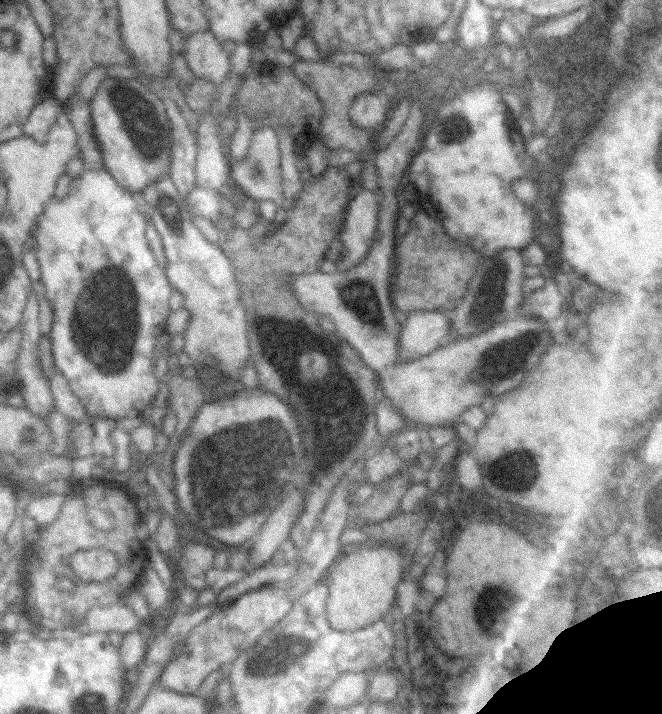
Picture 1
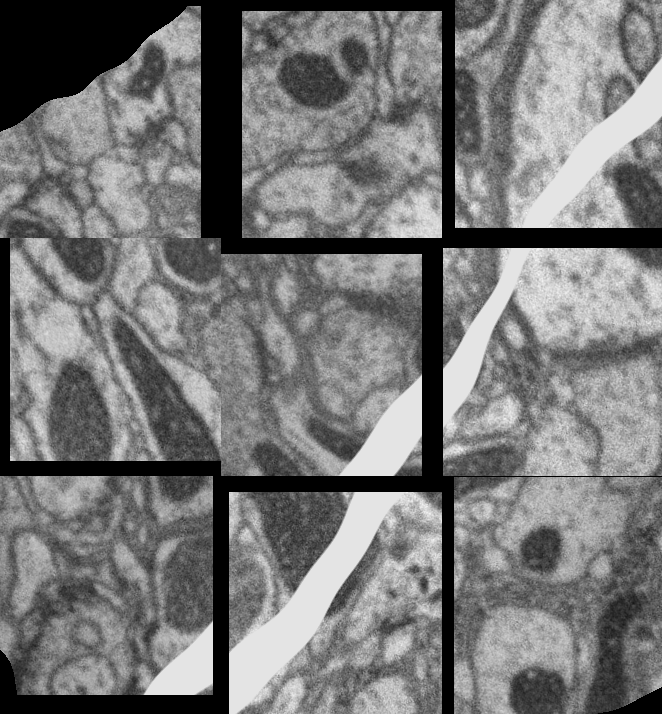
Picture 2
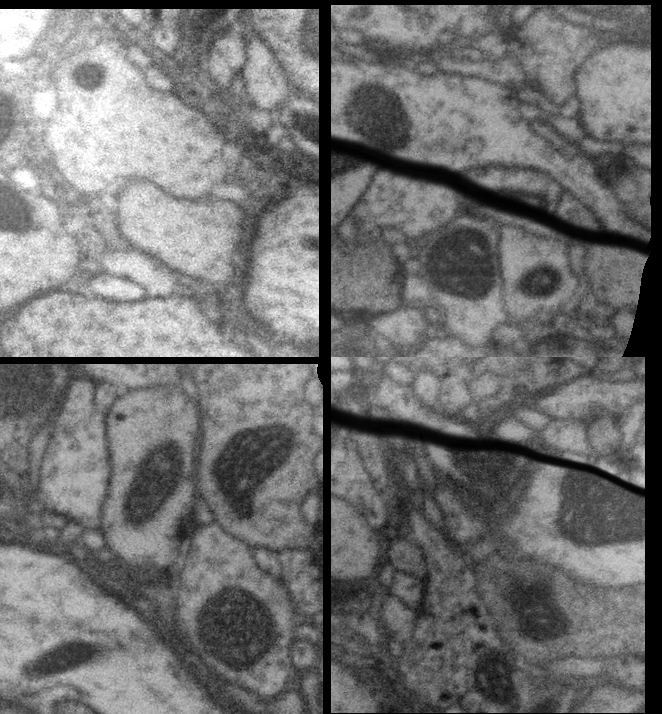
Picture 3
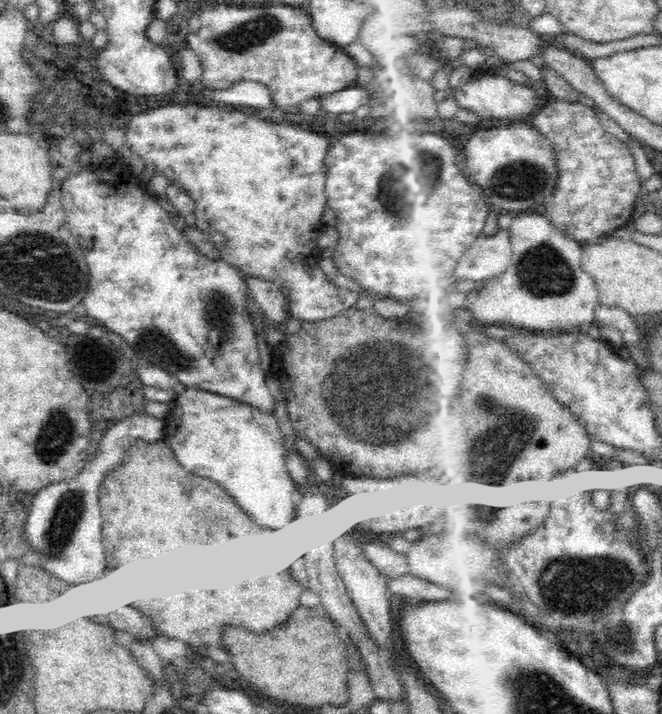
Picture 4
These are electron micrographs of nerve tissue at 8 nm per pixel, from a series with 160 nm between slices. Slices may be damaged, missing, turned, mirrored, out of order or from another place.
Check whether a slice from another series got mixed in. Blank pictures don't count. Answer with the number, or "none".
none

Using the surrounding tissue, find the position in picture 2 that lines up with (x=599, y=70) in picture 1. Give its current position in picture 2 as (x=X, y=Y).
(x=524, y=118)

